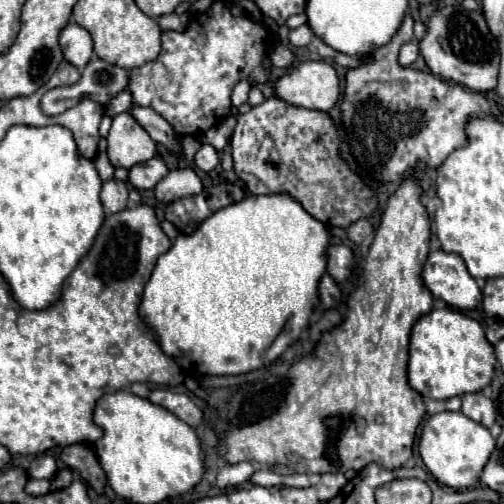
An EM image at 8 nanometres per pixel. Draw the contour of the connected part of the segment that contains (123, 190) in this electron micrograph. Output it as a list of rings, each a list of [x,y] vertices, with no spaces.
[[[114,178],[106,180],[100,198],[102,198],[104,208],[108,212],[116,214],[116,212],[124,210],[126,204],[128,204],[128,186],[124,182],[120,182],[120,180],[114,180]]]

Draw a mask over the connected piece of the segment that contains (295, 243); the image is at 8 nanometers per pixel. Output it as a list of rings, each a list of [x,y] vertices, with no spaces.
[[[284,192],[276,194],[276,196],[248,194],[248,196],[244,196],[244,200],[230,204],[228,208],[222,208],[220,212],[214,212],[208,220],[204,220],[204,224],[200,224],[200,228],[194,234],[178,236],[174,240],[172,248],[158,258],[156,268],[152,270],[152,276],[150,276],[148,284],[144,286],[140,316],[156,332],[156,338],[158,338],[162,350],[170,358],[174,358],[184,370],[196,368],[198,372],[202,372],[206,376],[238,376],[252,372],[252,370],[263,366],[262,354],[270,348],[270,344],[276,340],[276,336],[282,332],[284,326],[288,326],[288,322],[300,320],[302,331],[308,326],[310,316],[319,301],[318,282],[320,282],[320,276],[326,272],[328,246],[330,246],[328,228],[320,220],[316,220],[314,216],[308,216],[308,212],[304,212],[304,208],[300,208],[300,204],[296,204],[296,200],[292,200],[292,196],[284,196]]]

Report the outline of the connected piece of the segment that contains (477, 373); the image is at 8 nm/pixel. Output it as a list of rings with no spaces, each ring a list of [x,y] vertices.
[[[432,310],[422,316],[410,336],[408,382],[424,398],[446,400],[466,392],[478,392],[490,384],[496,368],[494,346],[486,340],[482,326],[458,310]]]

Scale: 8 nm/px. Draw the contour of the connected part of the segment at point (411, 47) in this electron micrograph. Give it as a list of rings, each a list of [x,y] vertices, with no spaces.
[[[410,40],[406,44],[402,44],[400,48],[400,54],[398,54],[398,64],[400,66],[410,66],[420,54],[420,48],[418,48],[418,40]]]

